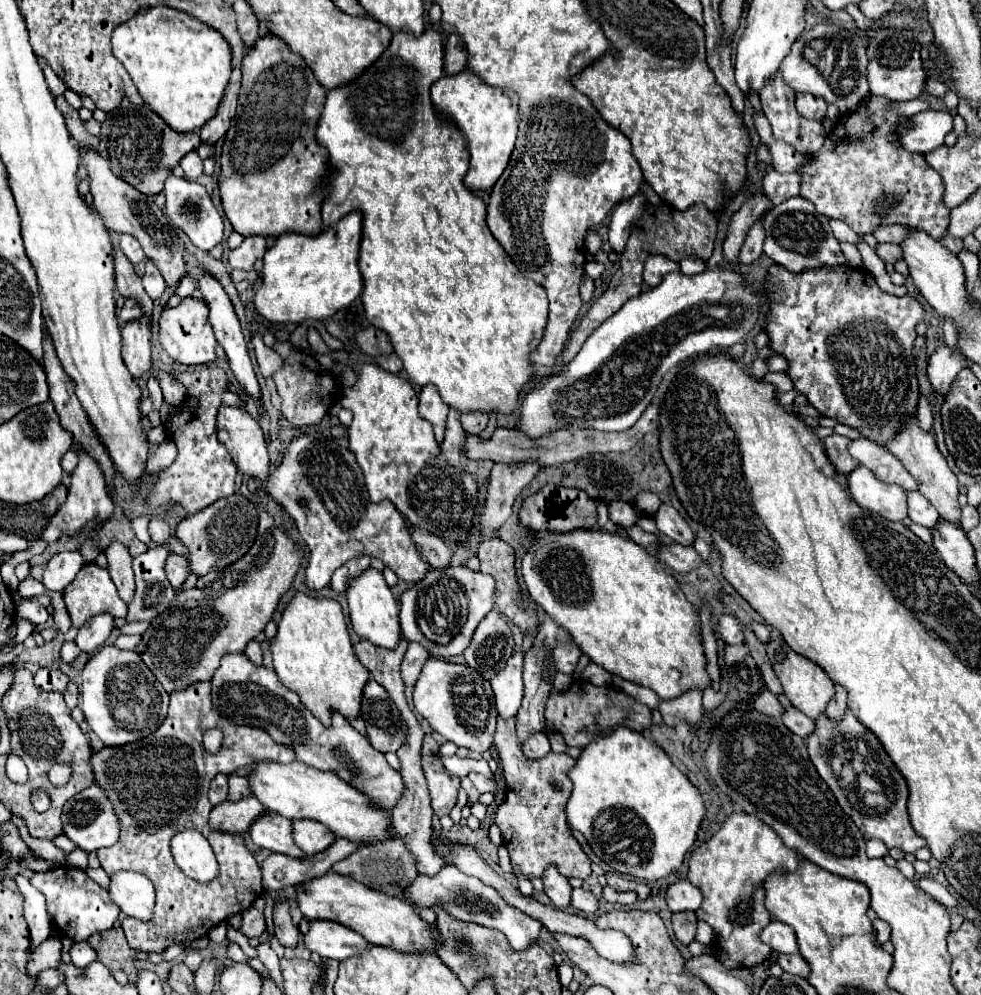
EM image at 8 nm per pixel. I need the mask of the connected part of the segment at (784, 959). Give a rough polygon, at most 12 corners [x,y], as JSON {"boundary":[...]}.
{"boundary":[[800,953],[780,955],[778,965],[784,971],[804,977],[810,967]]}

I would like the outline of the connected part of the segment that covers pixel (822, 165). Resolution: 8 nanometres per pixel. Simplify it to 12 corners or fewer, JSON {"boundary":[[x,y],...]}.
{"boundary":[[868,95],[798,169],[800,195],[858,235],[940,239],[942,177]]}

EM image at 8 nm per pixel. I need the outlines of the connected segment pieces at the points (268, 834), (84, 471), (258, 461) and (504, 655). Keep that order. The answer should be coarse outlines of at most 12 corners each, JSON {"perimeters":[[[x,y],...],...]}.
{"perimeters":[[[266,811],[248,835],[272,853],[304,857],[292,821]],[[78,453],[68,499],[66,533],[108,519],[114,501],[96,459]],[[220,407],[216,429],[236,469],[270,497],[270,457],[246,411]],[[496,609],[478,625],[464,659],[492,679],[514,653]]]}

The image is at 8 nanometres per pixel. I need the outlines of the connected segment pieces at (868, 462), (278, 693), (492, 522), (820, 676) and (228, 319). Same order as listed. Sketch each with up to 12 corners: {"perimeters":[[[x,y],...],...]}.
{"perimeters":[[[854,439],[848,453],[882,483],[904,491],[916,481],[884,447]],[[224,655],[212,703],[390,813],[402,775],[332,711],[324,727],[272,669]],[[496,463],[478,523],[480,537],[512,515],[538,463]],[[780,633],[766,653],[790,703],[816,719],[834,695],[822,667]],[[210,273],[196,279],[218,343],[250,397],[260,387],[244,333],[224,287]]]}

